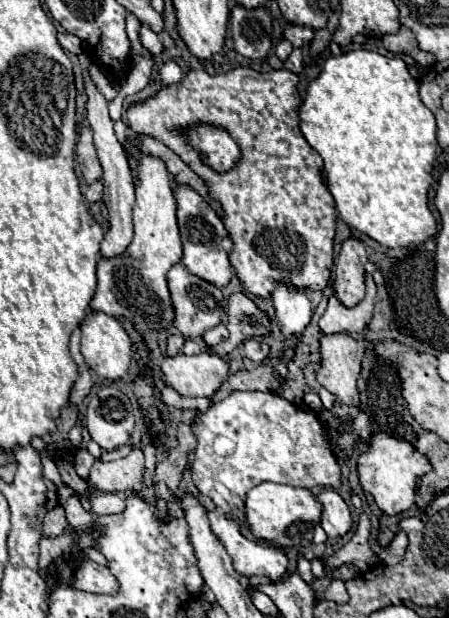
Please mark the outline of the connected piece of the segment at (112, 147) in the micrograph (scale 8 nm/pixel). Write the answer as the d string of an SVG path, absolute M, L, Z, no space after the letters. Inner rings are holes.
M85 53L79 55L79 63L85 71L85 89L87 89L87 121L93 129L93 145L97 149L97 157L103 169L103 203L109 209L109 227L105 231L105 237L101 241L101 257L111 259L117 257L121 253L127 251L131 239L133 239L133 217L131 217L131 207L135 203L135 185L133 185L133 175L129 169L129 161L127 155L121 147L121 143L117 141L115 133L113 133L113 121L109 119L107 113L107 99L97 91L97 87L91 83L89 73L87 73L87 65L89 65L89 57Z

